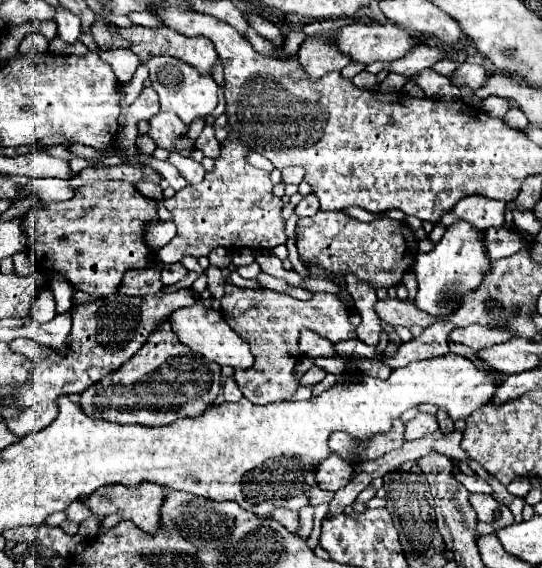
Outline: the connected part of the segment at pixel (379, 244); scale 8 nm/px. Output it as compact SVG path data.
M319 211L315 217L301 217L297 221L297 249L299 249L299 259L305 263L307 271L311 277L321 277L321 279L329 279L339 287L339 299L343 301L343 305L349 311L355 311L355 303L353 297L347 291L347 275L357 275L359 281L369 283L371 289L381 289L381 287L393 287L401 283L401 277L405 271L409 271L413 267L413 259L417 257L417 241L415 237L397 237L395 229L401 227L399 221L387 219L387 217L379 217L373 223L361 223L353 217L349 217L345 211Z

